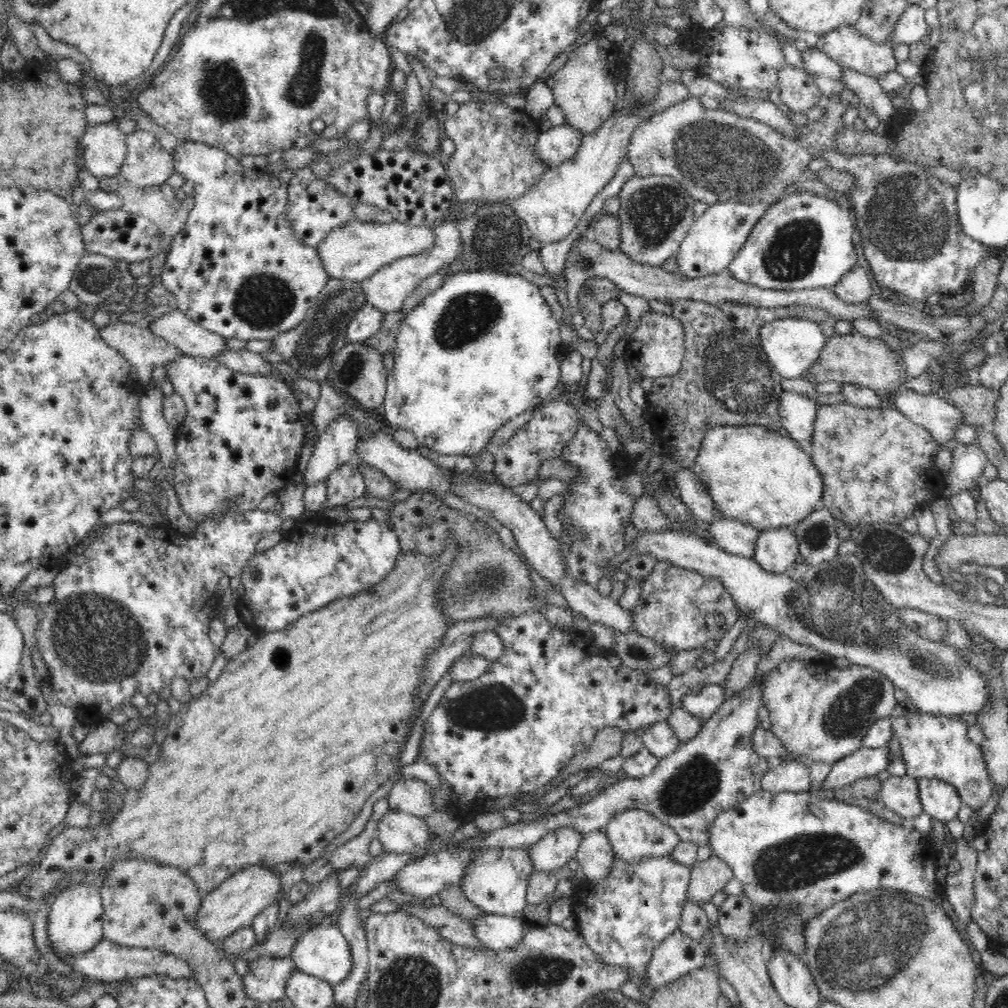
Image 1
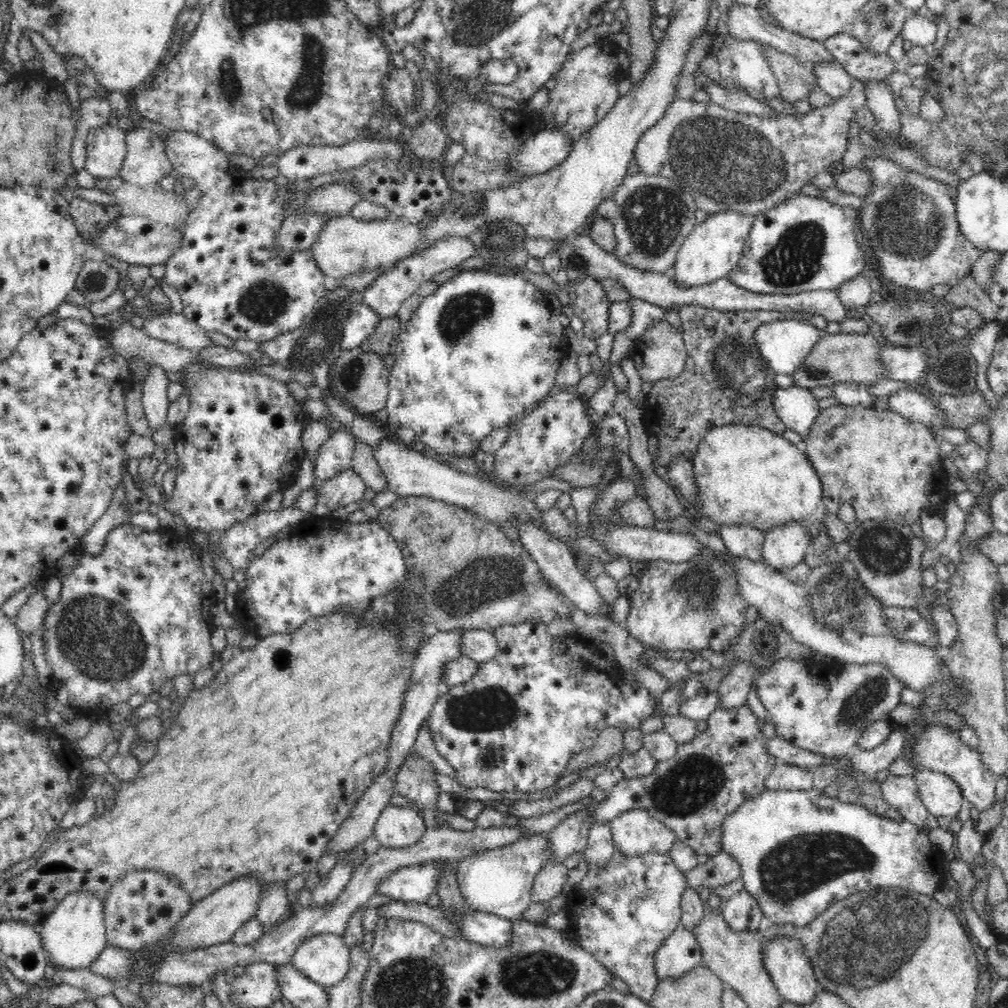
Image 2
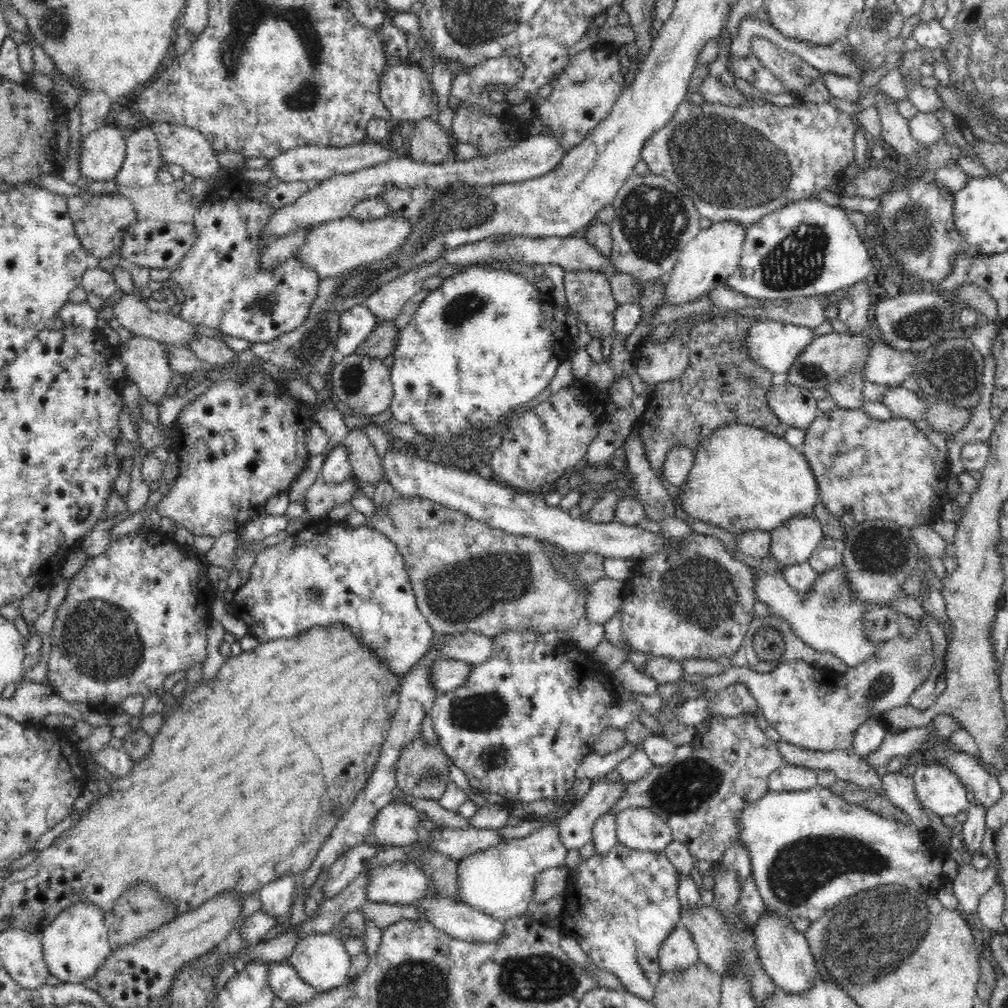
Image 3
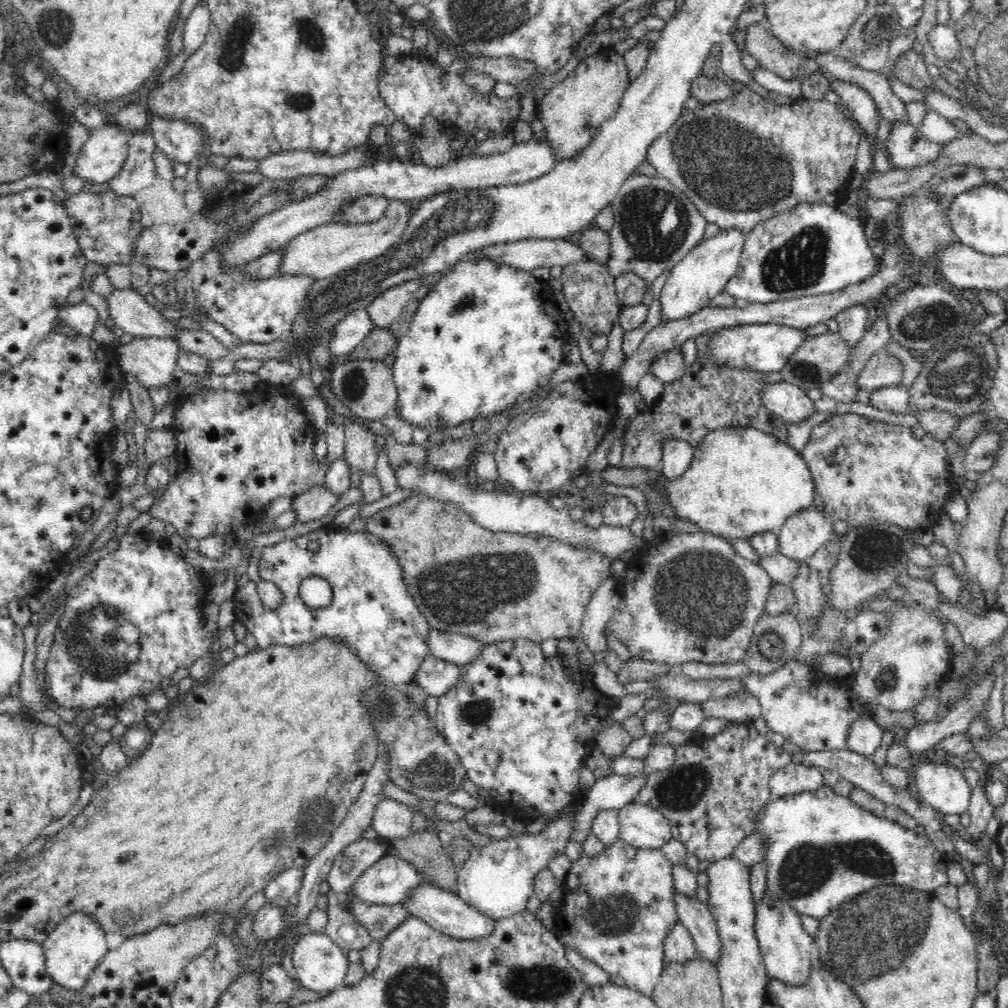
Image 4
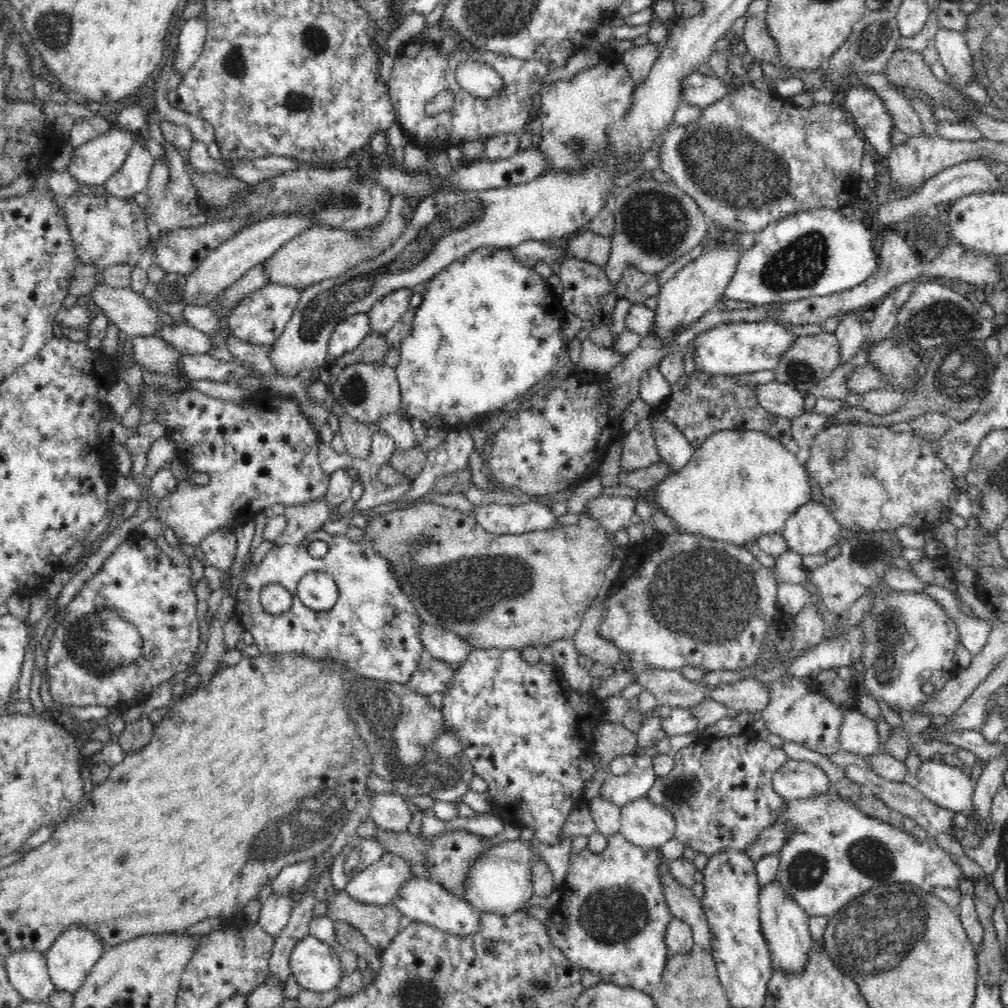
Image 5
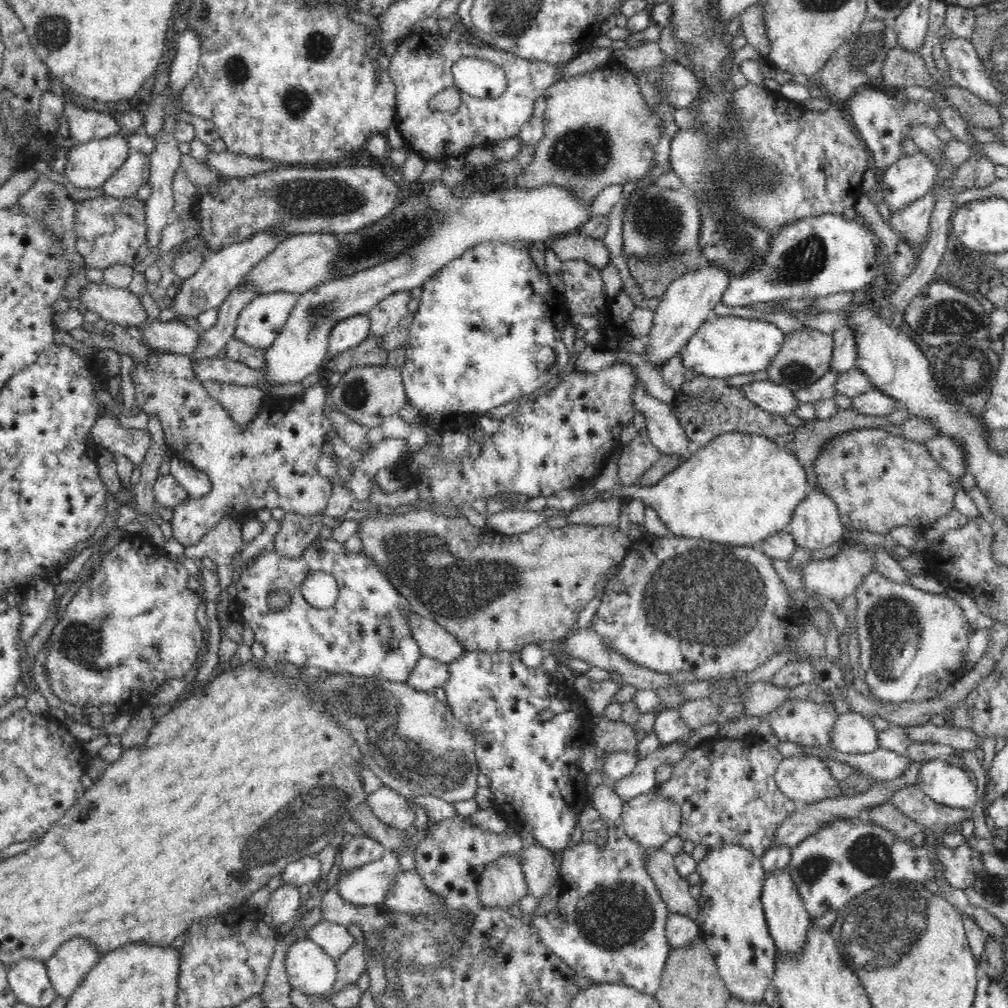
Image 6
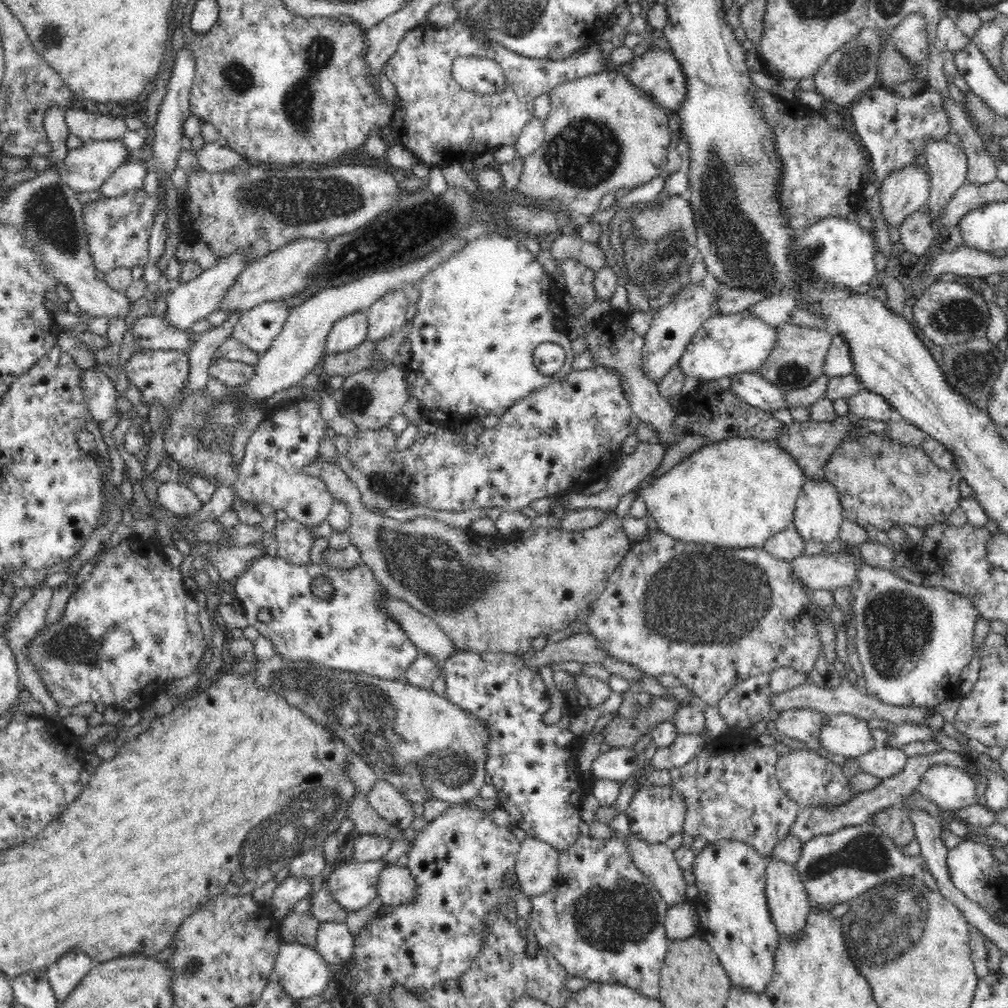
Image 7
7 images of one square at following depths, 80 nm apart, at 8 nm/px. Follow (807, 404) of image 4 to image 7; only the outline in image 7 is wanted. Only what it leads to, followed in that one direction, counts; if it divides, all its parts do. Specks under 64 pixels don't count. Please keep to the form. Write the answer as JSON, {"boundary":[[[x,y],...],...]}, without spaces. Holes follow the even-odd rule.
{"boundary":[[[742,372],[733,376],[729,387],[743,402],[762,411],[775,413],[789,409],[784,391],[756,372]]]}

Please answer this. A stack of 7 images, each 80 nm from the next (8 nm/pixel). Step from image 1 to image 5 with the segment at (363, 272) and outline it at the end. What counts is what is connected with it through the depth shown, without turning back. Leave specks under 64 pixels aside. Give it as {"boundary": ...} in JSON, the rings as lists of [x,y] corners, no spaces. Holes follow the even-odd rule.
{"boundary":[[[394,196],[384,220],[373,227],[355,231],[313,224],[283,244],[272,258],[264,262],[267,264],[268,283],[292,285],[304,290],[311,284],[355,268],[362,261],[374,259],[383,250],[390,248],[405,230],[407,206],[408,202],[404,198]]]}

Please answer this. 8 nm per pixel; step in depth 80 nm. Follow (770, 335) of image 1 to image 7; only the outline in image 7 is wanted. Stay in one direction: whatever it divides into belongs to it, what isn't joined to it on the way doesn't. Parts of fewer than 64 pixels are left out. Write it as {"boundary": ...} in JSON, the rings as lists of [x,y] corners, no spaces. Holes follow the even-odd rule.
{"boundary":[[[747,312],[722,315],[714,313],[694,334],[681,356],[679,365],[684,376],[709,381],[742,372],[760,373],[766,356],[776,344],[776,328]]]}

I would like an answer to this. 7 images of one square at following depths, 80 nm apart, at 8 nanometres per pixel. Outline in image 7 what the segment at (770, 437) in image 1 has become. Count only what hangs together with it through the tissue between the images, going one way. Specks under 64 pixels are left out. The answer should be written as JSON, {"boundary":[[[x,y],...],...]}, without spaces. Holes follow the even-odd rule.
{"boundary":[[[733,436],[721,441],[715,441],[711,444],[706,444],[702,449],[692,453],[688,458],[685,458],[671,468],[666,474],[656,478],[651,484],[639,490],[639,496],[645,500],[647,504],[647,512],[653,517],[654,524],[659,528],[662,533],[666,533],[674,539],[678,539],[682,542],[693,542],[693,543],[710,543],[722,547],[730,547],[733,549],[742,549],[757,547],[762,548],[763,544],[778,532],[782,532],[790,523],[793,522],[793,516],[795,506],[804,487],[806,480],[802,467],[797,463],[797,460],[792,457],[788,449],[782,448],[777,442],[765,441],[754,437],[739,437]]]}

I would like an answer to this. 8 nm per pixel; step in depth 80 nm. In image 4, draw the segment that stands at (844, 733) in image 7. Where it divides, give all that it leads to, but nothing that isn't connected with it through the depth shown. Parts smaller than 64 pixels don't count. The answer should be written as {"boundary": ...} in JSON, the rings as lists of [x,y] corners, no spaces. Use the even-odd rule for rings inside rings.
{"boundary":[[[858,715],[850,726],[847,749],[870,756],[880,748],[884,729],[869,715]]]}

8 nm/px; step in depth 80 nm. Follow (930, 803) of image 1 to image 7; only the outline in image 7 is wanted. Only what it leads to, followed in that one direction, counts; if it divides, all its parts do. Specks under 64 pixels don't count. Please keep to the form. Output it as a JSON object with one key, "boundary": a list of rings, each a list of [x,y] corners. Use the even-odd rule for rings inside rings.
{"boundary":[[[952,765],[931,766],[915,790],[948,812],[980,802],[974,778]]]}

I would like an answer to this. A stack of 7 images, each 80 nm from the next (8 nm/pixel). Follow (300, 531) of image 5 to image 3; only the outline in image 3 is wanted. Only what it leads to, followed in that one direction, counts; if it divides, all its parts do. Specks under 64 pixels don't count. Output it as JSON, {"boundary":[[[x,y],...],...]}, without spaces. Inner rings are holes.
{"boundary":[[[351,476],[339,483],[326,483],[320,478],[316,480],[304,495],[305,516],[319,521],[339,504],[352,500],[361,487],[354,479],[350,479]]]}

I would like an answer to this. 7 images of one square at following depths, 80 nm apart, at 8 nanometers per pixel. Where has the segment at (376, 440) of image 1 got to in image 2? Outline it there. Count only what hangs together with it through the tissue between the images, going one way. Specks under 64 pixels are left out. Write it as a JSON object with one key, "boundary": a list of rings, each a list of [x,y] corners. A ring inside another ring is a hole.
{"boundary":[[[385,435],[382,442],[380,441],[380,444],[373,448],[373,455],[386,475],[388,489],[394,494],[399,494],[400,497],[430,497],[462,507],[492,523],[496,522],[502,526],[514,527],[516,530],[520,523],[534,521],[534,523],[540,523],[542,527],[546,527],[564,544],[567,538],[573,541],[576,539],[576,520],[569,524],[560,508],[557,509],[554,506],[548,512],[541,512],[540,505],[534,504],[535,500],[525,499],[523,495],[514,493],[512,490],[500,489],[486,477],[474,477],[474,475],[456,471],[446,463],[437,462],[435,459],[422,454],[421,447],[408,449],[405,446],[403,447],[403,444],[394,439],[393,436],[386,440]]]}

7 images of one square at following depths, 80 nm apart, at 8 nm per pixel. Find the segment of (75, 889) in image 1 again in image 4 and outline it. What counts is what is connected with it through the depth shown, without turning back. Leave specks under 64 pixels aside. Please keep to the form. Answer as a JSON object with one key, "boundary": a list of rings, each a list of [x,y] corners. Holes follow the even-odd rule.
{"boundary":[[[73,912],[66,919],[61,920],[52,932],[44,939],[47,971],[53,983],[64,988],[80,991],[90,978],[90,974],[100,964],[104,955],[109,951],[106,945],[106,933],[100,923],[86,912]]]}

